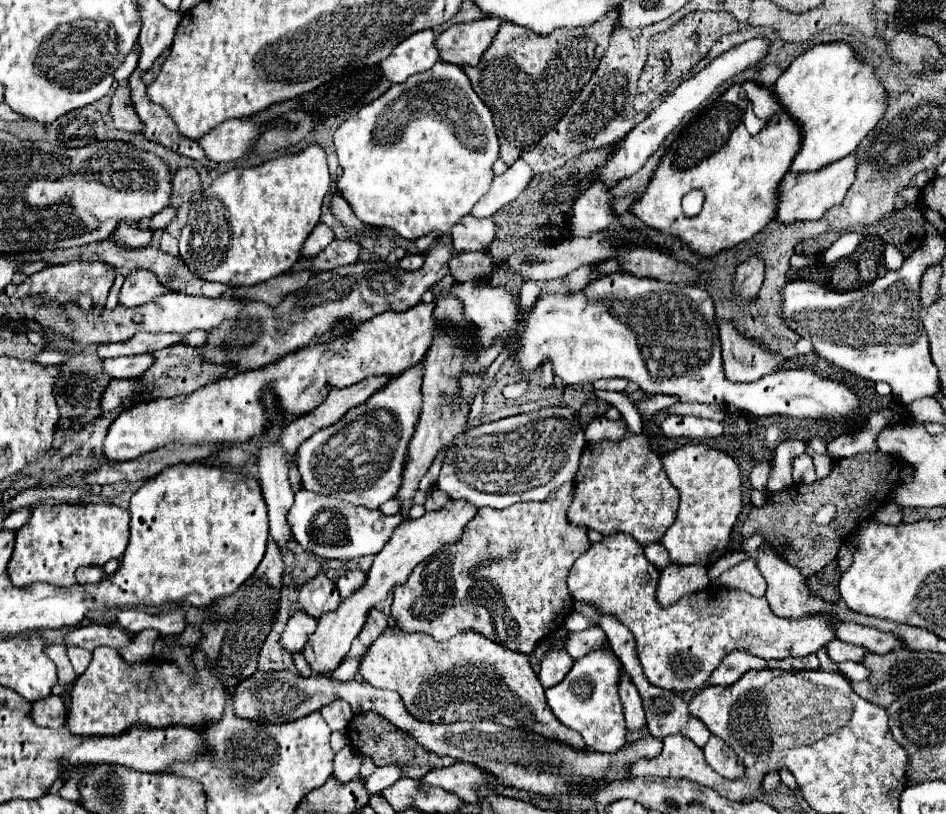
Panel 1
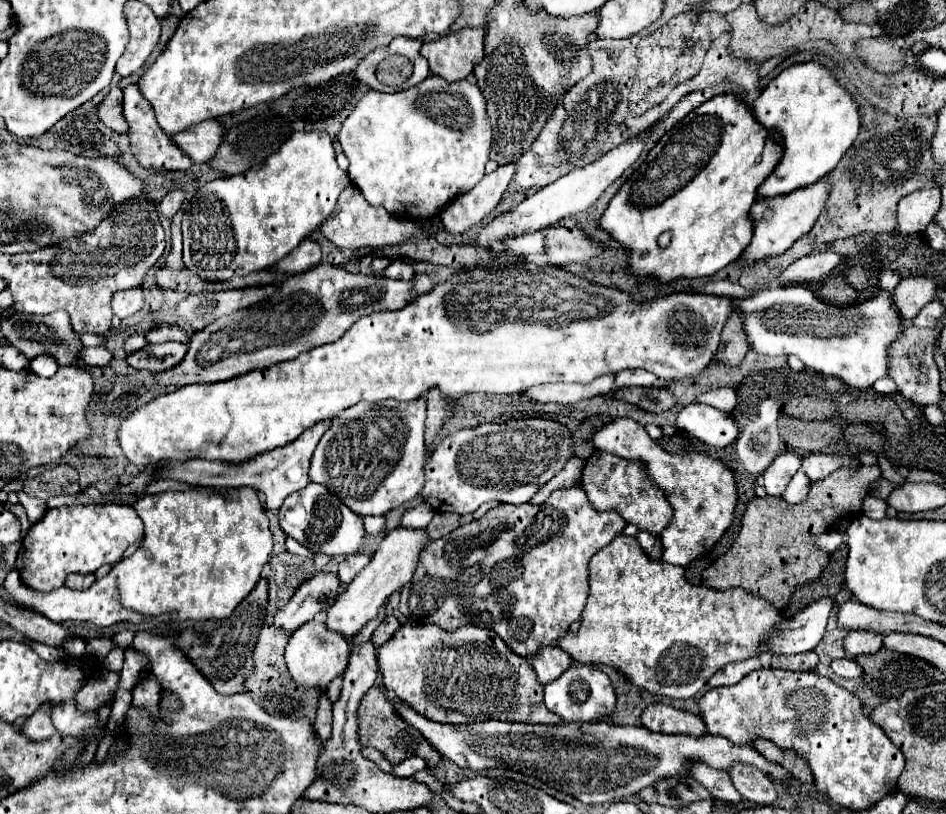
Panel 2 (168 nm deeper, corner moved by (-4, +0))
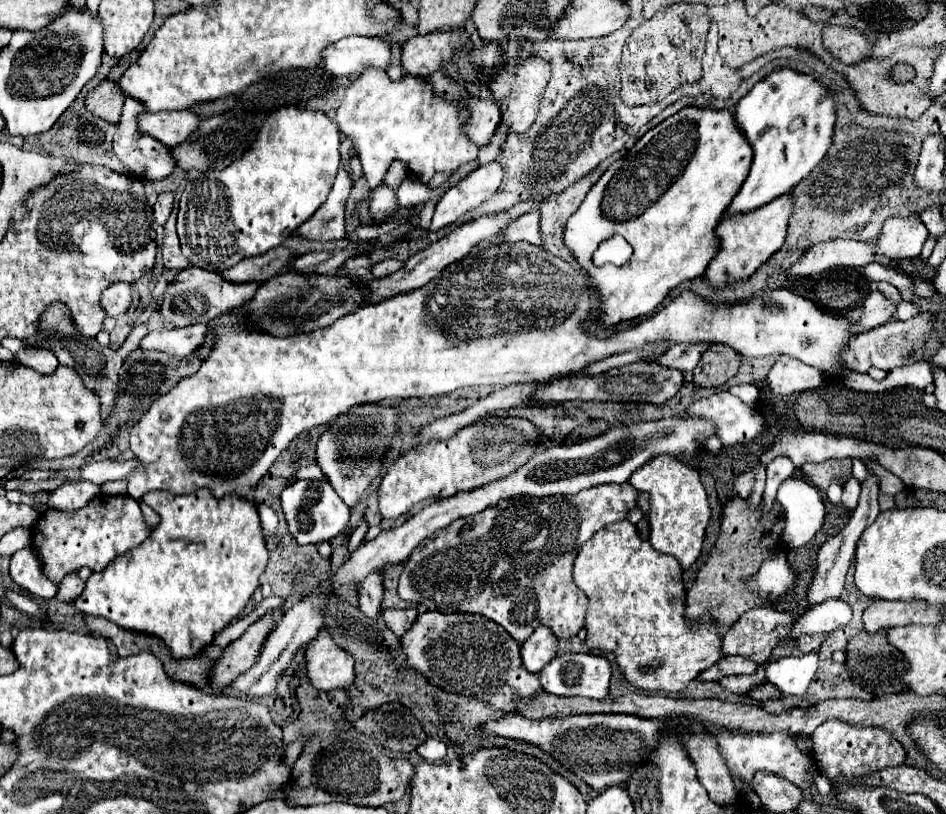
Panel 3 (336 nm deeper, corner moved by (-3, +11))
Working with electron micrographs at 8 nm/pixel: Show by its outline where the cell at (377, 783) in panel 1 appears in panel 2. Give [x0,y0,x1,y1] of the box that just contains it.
[392,757,428,777]

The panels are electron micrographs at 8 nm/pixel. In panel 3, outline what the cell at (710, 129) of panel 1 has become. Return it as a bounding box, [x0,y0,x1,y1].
[565,106,753,326]

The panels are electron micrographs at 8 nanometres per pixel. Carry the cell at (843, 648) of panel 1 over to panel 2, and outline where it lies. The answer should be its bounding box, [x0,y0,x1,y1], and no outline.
[844,631,882,657]

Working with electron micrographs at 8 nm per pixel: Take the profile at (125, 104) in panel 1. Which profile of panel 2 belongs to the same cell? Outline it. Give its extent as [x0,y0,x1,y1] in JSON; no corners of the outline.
[98,87,128,133]

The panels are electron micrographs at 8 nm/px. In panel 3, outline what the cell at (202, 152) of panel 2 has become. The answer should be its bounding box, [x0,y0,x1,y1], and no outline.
[139,110,201,148]

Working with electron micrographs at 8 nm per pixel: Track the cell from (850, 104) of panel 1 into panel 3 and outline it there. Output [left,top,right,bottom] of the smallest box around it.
[727,68,837,216]

